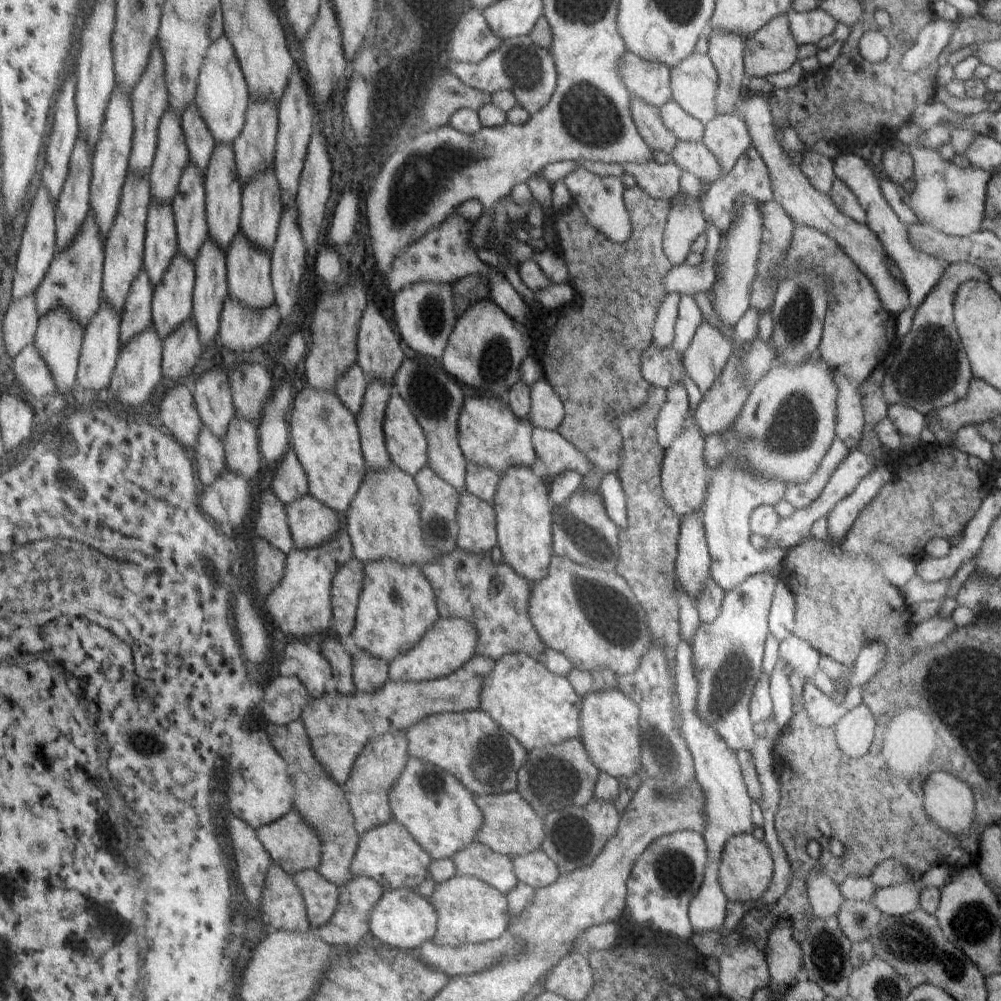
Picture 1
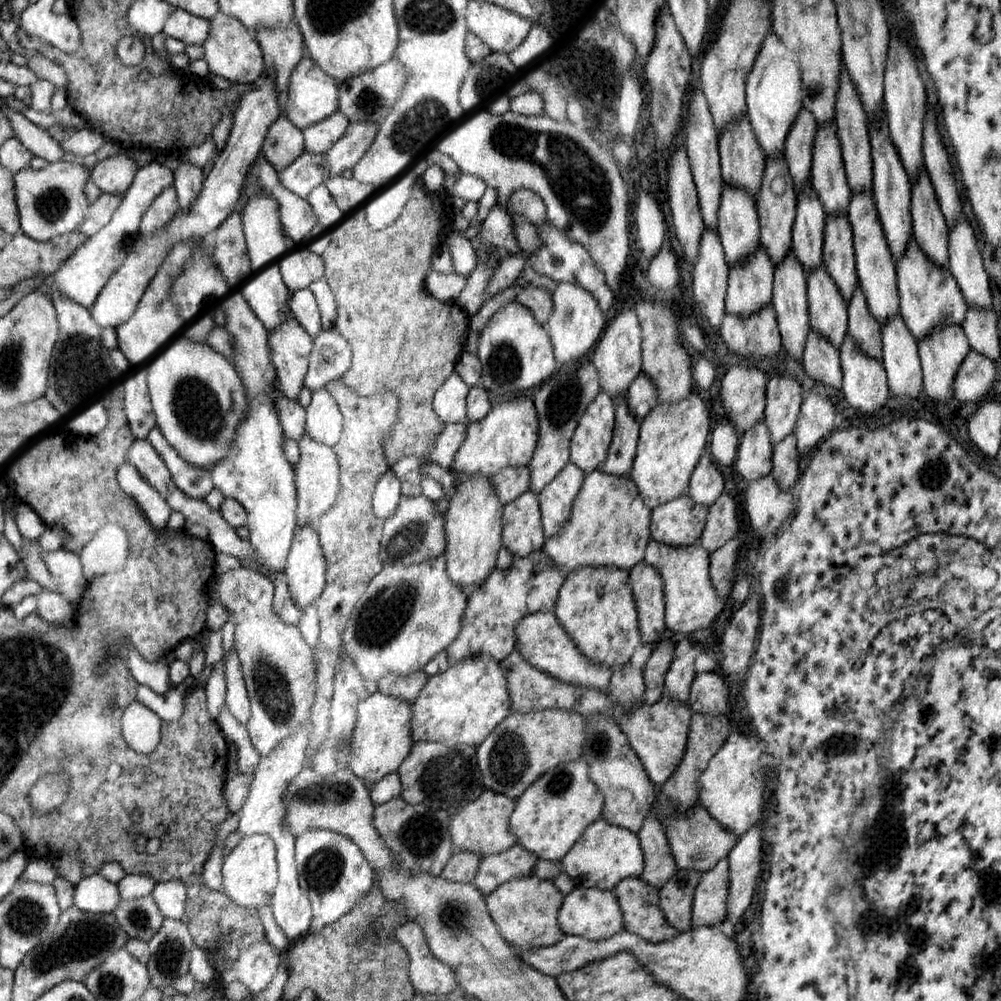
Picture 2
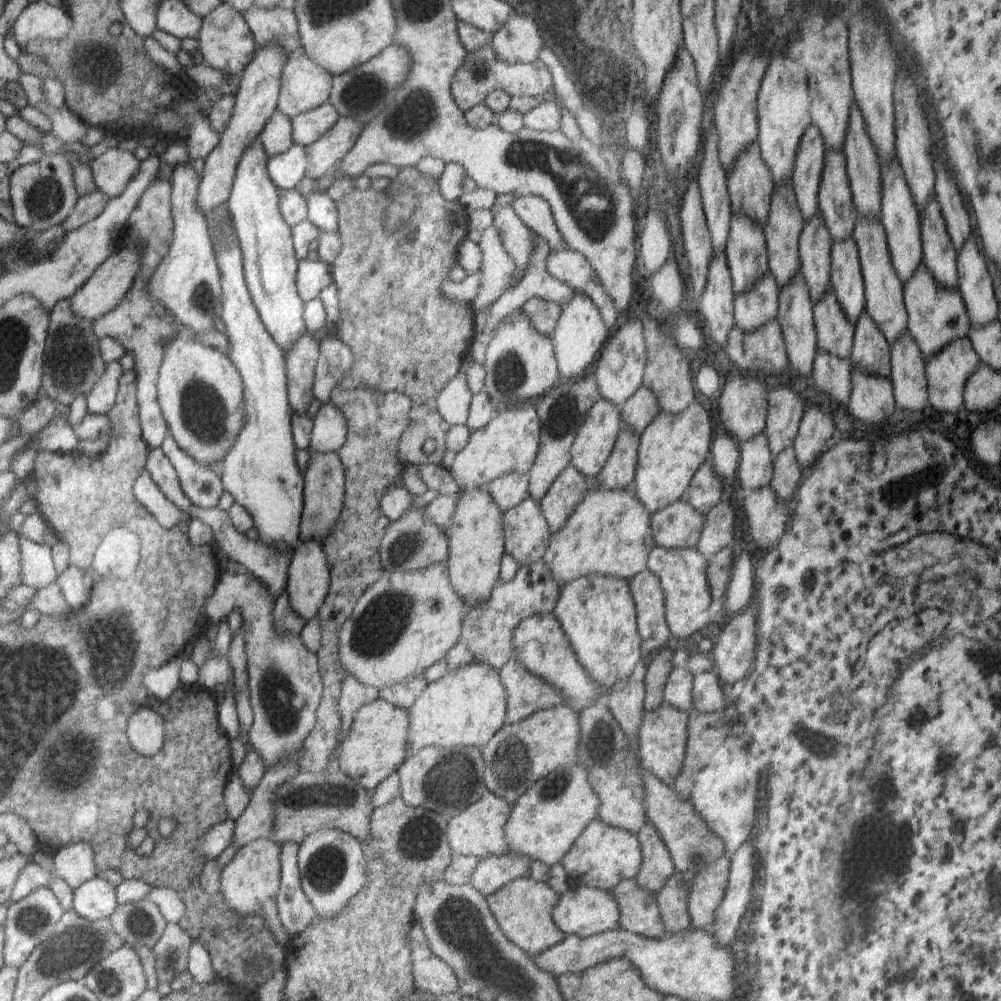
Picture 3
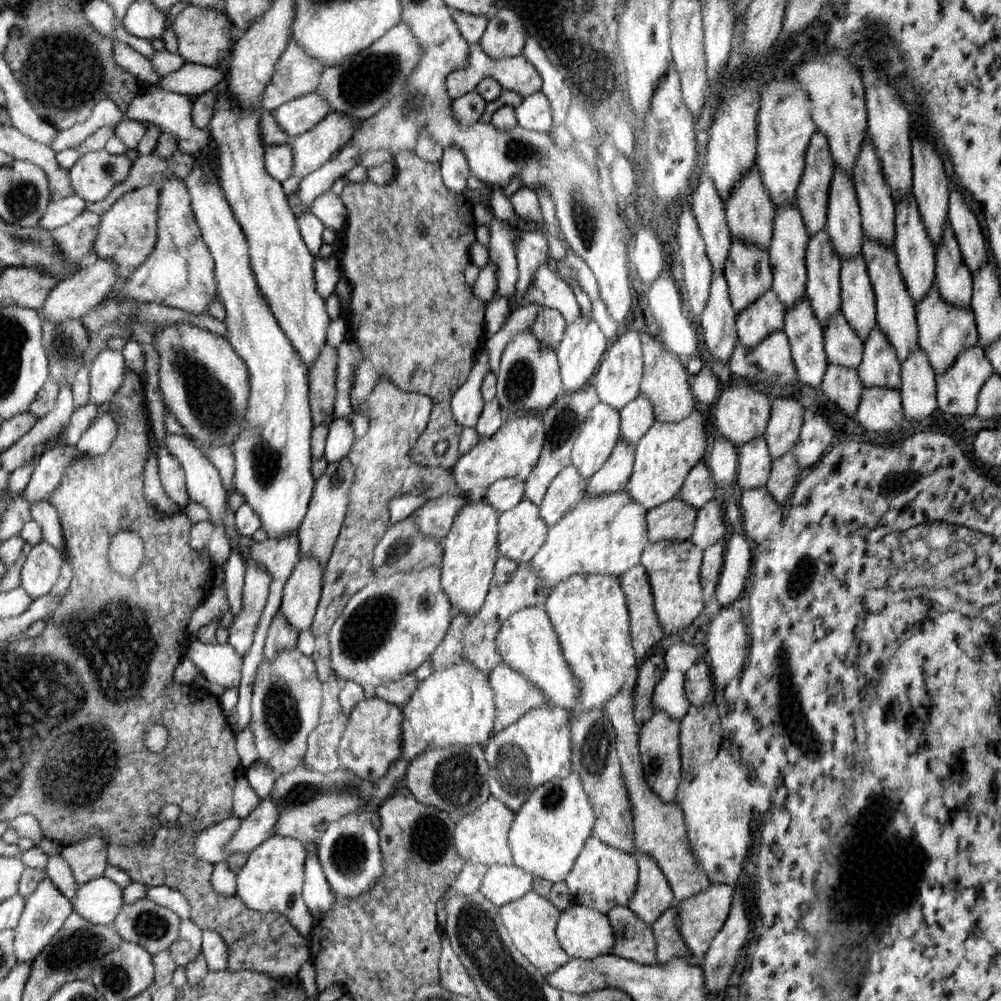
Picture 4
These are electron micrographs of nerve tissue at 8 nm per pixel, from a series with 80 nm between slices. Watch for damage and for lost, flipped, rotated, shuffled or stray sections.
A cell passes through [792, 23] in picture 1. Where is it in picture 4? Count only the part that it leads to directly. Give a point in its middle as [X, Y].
[142, 22]

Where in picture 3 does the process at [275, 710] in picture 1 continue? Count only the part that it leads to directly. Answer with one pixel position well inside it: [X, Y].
[708, 689]

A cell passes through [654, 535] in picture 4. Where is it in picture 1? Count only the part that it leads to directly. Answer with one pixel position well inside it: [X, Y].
[309, 524]

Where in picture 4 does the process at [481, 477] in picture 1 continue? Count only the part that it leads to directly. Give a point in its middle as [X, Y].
[504, 495]

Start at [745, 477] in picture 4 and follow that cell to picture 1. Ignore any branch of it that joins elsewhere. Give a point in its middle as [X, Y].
[240, 444]

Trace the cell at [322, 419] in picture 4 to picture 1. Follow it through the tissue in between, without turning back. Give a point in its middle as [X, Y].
[707, 354]

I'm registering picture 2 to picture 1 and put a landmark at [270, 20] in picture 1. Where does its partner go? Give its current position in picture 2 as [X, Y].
[720, 9]

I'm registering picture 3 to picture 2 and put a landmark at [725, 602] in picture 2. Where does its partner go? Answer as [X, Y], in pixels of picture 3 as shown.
[727, 604]

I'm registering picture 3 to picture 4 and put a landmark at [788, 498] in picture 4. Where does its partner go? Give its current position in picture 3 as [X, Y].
[790, 506]

